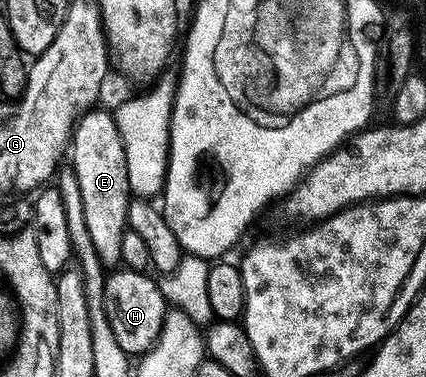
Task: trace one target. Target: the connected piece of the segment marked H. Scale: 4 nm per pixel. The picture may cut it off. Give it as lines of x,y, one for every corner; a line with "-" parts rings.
122,266
111,271
103,282
103,304
109,326
116,336
116,342
130,358
149,352
158,340
165,319
168,303
158,288
158,281
146,272
134,272

